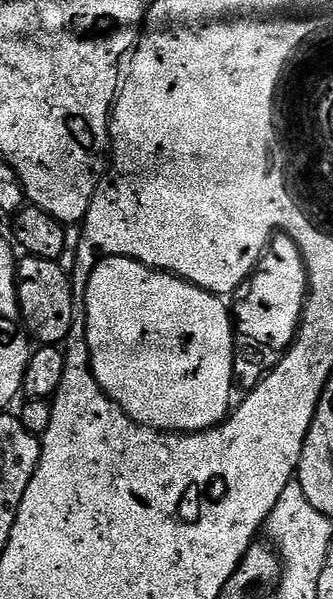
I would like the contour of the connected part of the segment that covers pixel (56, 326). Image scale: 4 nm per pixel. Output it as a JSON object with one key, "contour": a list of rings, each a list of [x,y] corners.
{"contour":[[[21,258],[16,265],[16,300],[20,302],[22,326],[37,344],[63,344],[70,333],[74,300],[69,272],[63,271],[57,260]]]}

